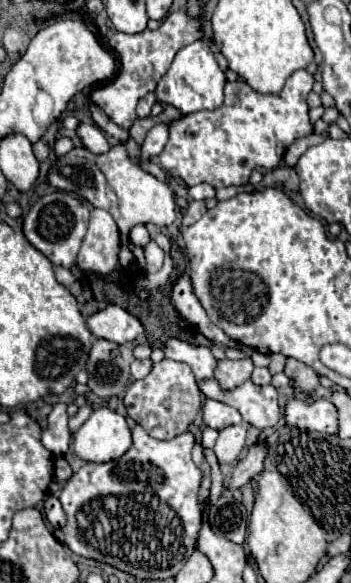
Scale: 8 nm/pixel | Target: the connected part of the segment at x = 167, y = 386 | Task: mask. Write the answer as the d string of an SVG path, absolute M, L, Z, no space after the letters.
M162 359L160 363L154 363L152 371L140 379L134 381L126 395L124 395L124 405L128 415L144 427L144 431L154 437L154 439L172 439L188 431L192 421L196 419L200 407L202 407L202 397L200 389L196 389L196 377L190 371L186 363Z

